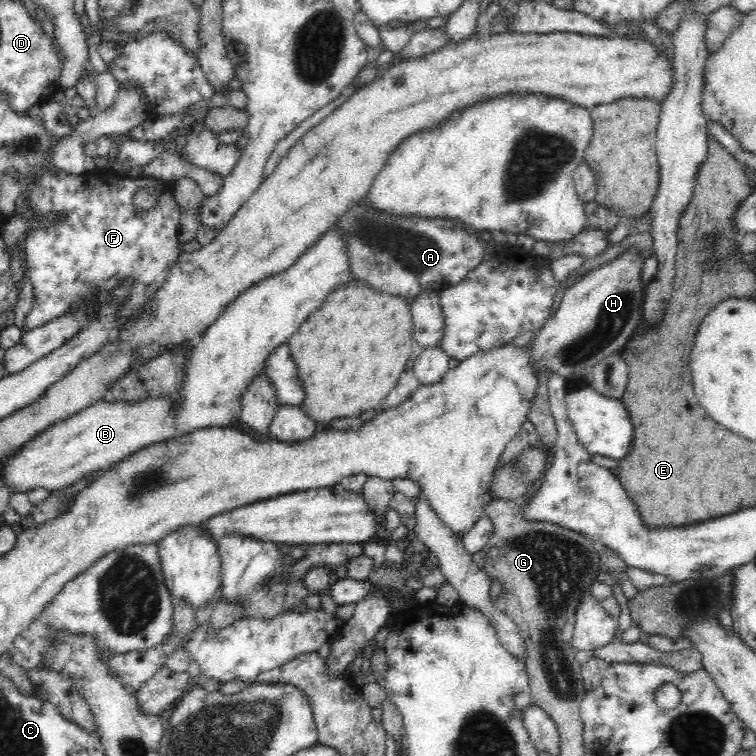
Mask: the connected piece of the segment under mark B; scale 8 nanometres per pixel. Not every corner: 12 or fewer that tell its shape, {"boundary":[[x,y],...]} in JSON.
{"boundary":[[343,234],[252,284],[193,341],[175,397],[97,401],[3,463],[63,489],[239,420],[266,358],[354,279]]}

